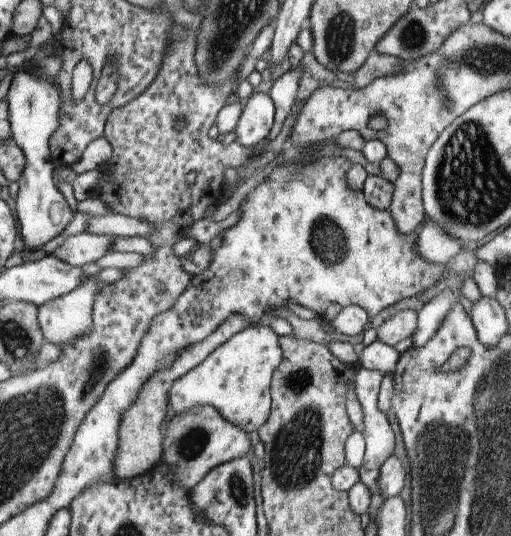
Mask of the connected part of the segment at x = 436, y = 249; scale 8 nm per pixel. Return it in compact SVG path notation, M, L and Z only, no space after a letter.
M424 219L417 235L415 246L418 255L430 263L445 265L462 250L462 242L446 235L431 219Z

